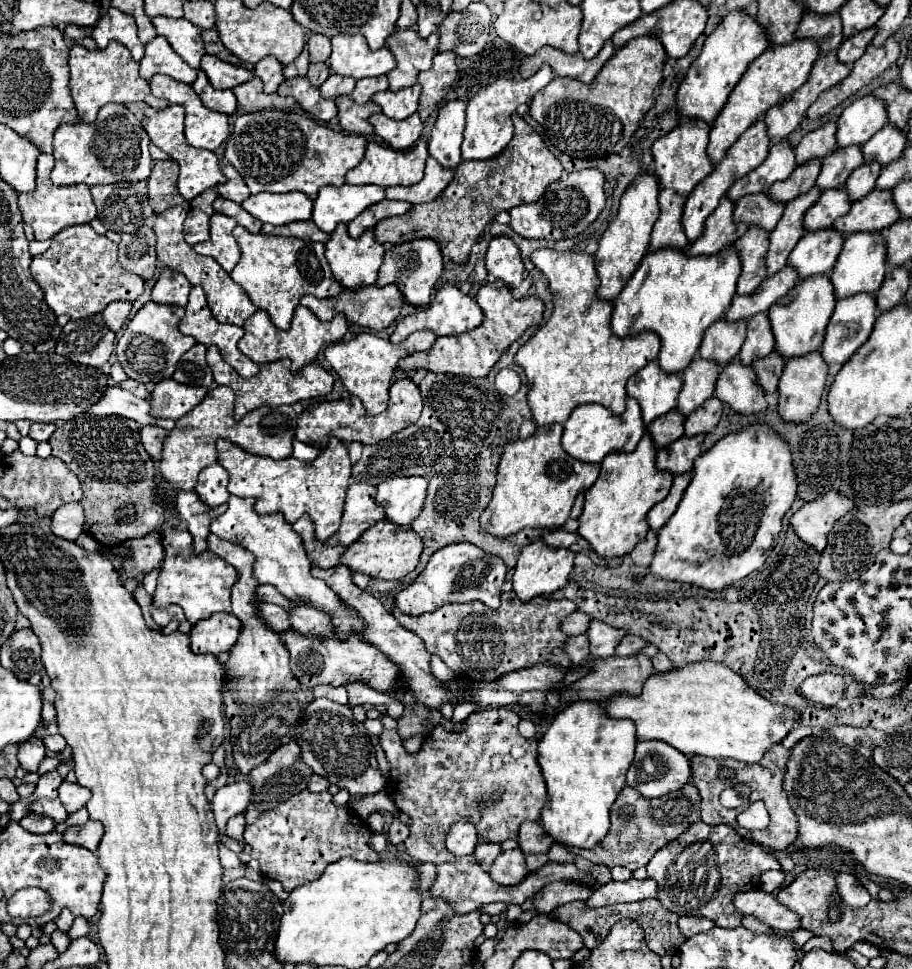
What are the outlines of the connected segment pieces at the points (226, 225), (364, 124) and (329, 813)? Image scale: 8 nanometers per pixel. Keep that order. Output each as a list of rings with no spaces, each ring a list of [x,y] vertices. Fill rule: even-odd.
[[[214,214],[210,218],[210,238],[194,246],[198,254],[212,256],[226,272],[232,272],[240,258],[236,238],[232,236],[234,226],[236,226],[234,218],[228,218],[226,214]]]
[[[338,96],[336,106],[338,106],[338,120],[340,120],[340,126],[344,128],[344,132],[360,134],[360,136],[374,134],[374,128],[370,126],[368,118],[372,114],[380,112],[378,104],[366,102],[360,106],[350,96]]]
[[[304,790],[290,796],[278,808],[258,816],[258,820],[246,828],[244,842],[252,848],[252,858],[260,862],[262,874],[278,880],[286,892],[292,892],[294,888],[320,878],[328,864],[338,862],[344,856],[364,862],[376,862],[380,858],[380,854],[368,846],[370,828],[360,824],[354,814],[348,814],[346,820],[350,822],[340,818],[330,792],[312,794],[310,790]]]

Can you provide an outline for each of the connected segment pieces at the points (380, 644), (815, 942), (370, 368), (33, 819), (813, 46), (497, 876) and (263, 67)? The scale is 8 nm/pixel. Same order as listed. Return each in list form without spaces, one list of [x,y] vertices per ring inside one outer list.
[[[312,566],[312,574],[316,578],[322,578],[336,594],[338,598],[350,606],[352,610],[358,612],[358,616],[364,620],[366,624],[366,632],[362,632],[362,636],[366,638],[368,644],[380,648],[392,662],[396,662],[400,666],[400,670],[404,672],[406,676],[406,684],[408,688],[414,692],[414,696],[418,700],[422,700],[426,706],[430,708],[438,708],[442,704],[458,704],[458,698],[446,690],[446,684],[438,682],[430,670],[430,652],[426,650],[422,638],[418,638],[416,634],[412,634],[410,630],[406,630],[402,624],[398,624],[398,620],[372,596],[368,594],[366,590],[360,590],[354,582],[352,582],[352,572],[350,568],[346,566],[336,566],[336,568],[330,568],[330,570],[324,570],[324,568],[318,568],[318,566]]]
[[[814,936],[812,940],[808,940],[806,946],[804,946],[804,952],[810,952],[810,950],[814,950],[814,948],[822,948],[822,950],[826,950],[826,952],[836,952],[834,946],[832,946],[832,940],[826,938],[826,936]]]
[[[422,330],[422,332],[414,332],[408,340],[402,342],[402,346],[396,346],[396,344],[376,336],[376,334],[362,332],[362,334],[354,336],[350,342],[336,342],[336,344],[328,346],[324,350],[324,356],[330,362],[330,366],[336,370],[340,380],[344,382],[346,390],[350,394],[358,396],[364,402],[368,414],[376,416],[376,414],[384,412],[386,406],[388,406],[388,398],[390,398],[388,388],[390,388],[392,374],[398,366],[398,360],[406,354],[414,354],[414,352],[420,352],[420,350],[430,350],[434,340],[436,340],[436,336],[430,330]]]
[[[26,814],[22,820],[20,820],[20,826],[32,834],[48,834],[54,830],[54,820],[48,818],[48,816],[42,816],[42,814]]]
[[[796,38],[792,44],[782,44],[782,46],[770,46],[760,58],[756,58],[740,82],[734,86],[734,90],[728,96],[726,106],[718,114],[718,118],[712,122],[712,132],[710,132],[710,144],[708,144],[708,154],[712,162],[720,162],[726,154],[726,150],[744,134],[746,128],[750,128],[762,114],[766,114],[768,108],[774,104],[780,104],[788,94],[798,90],[806,80],[812,70],[812,64],[820,56],[820,48],[812,38]]]
[[[508,850],[502,852],[496,860],[494,866],[490,868],[490,876],[502,884],[502,886],[514,886],[520,884],[526,876],[528,876],[528,868],[526,868],[526,860],[522,850]]]
[[[272,56],[262,58],[262,60],[254,66],[254,74],[262,78],[262,82],[264,82],[264,92],[266,92],[266,94],[276,92],[276,88],[278,88],[278,86],[282,84],[282,80],[284,80],[284,76],[282,76],[282,64],[280,64],[276,58],[272,58]]]

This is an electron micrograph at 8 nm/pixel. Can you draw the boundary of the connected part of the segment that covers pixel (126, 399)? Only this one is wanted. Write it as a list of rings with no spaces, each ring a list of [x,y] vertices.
[[[110,386],[106,390],[106,394],[102,396],[102,402],[98,402],[98,406],[90,408],[92,416],[122,416],[122,418],[130,418],[134,422],[138,422],[140,428],[144,426],[160,426],[164,430],[172,430],[174,428],[174,420],[164,420],[164,418],[156,418],[150,414],[152,404],[148,400],[136,398],[132,392],[122,390],[120,386]]]

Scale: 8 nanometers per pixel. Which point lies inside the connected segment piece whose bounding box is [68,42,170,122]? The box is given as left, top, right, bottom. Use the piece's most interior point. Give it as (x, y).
(101, 76)

